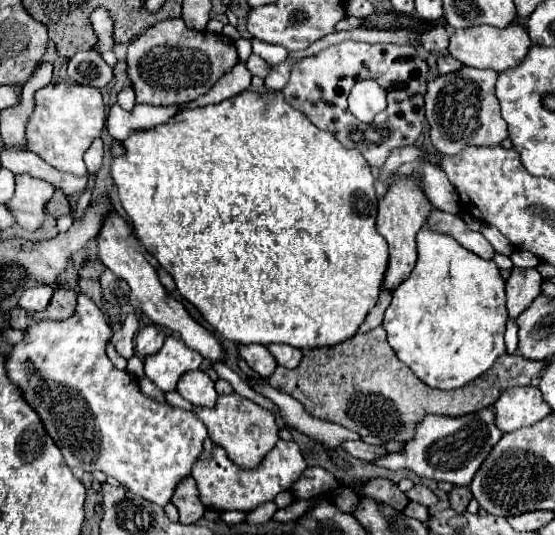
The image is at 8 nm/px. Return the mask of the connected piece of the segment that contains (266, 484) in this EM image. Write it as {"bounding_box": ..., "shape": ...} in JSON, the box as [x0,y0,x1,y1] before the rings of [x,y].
{"bounding_box":[192,440,306,512],"shape":[[[280,440],[276,448],[262,460],[260,468],[256,472],[244,472],[242,468],[236,468],[226,456],[226,452],[220,446],[214,446],[214,450],[202,452],[202,458],[196,462],[196,468],[192,470],[192,476],[200,488],[200,500],[204,500],[206,508],[218,508],[220,512],[226,510],[254,510],[256,506],[264,502],[272,502],[276,494],[282,490],[288,490],[306,470],[306,460],[302,458],[302,452],[296,442],[284,442]]]}

